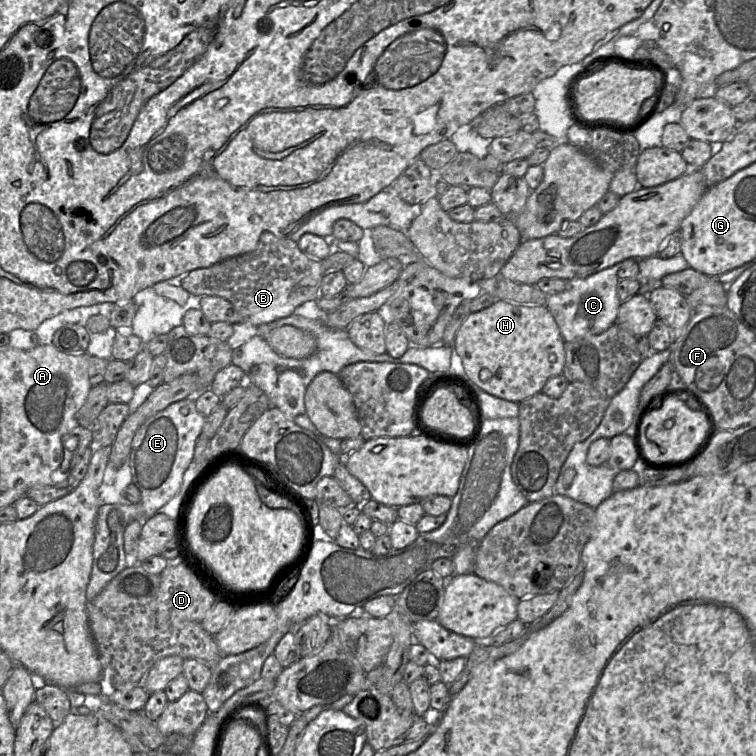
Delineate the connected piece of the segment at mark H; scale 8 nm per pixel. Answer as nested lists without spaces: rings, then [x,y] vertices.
[[[498,301],[481,311],[471,313],[458,330],[454,350],[460,356],[465,378],[486,393],[507,401],[520,403],[542,392],[547,381],[562,375],[566,363],[566,342],[546,306]]]

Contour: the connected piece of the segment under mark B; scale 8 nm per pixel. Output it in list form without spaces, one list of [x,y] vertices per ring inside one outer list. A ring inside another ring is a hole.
[[[264,232],[252,252],[193,270],[183,277],[181,287],[198,297],[222,297],[235,307],[239,323],[260,326],[290,316],[303,303],[317,300],[325,273],[321,260],[308,256],[296,242]]]

